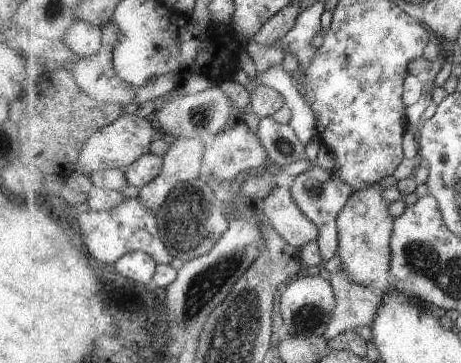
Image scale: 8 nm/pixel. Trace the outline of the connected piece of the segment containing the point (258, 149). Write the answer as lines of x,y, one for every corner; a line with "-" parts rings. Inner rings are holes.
239,121
230,130
215,135
204,151
204,170
207,173
234,180
241,171
255,169
270,160
258,134

